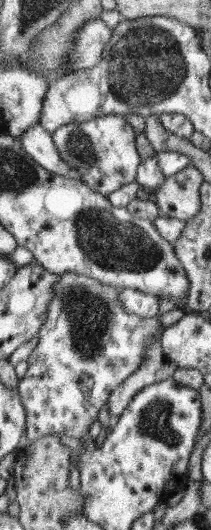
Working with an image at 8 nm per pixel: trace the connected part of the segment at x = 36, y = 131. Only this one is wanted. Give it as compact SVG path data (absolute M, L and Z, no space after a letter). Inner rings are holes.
M41 124L28 128L18 138L23 142L23 148L27 150L28 155L33 157L40 165L43 165L45 169L48 169L48 172L76 180L82 178L78 169L70 167L60 157L60 153L53 144L53 133L44 130Z

